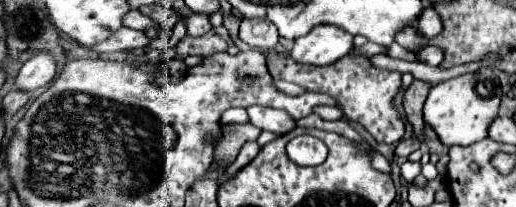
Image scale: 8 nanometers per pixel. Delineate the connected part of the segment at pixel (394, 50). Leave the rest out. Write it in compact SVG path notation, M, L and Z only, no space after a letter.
M396 42L388 47L386 55L394 58L404 59L410 62L419 61L415 53L409 52L406 49L400 47L400 45Z

